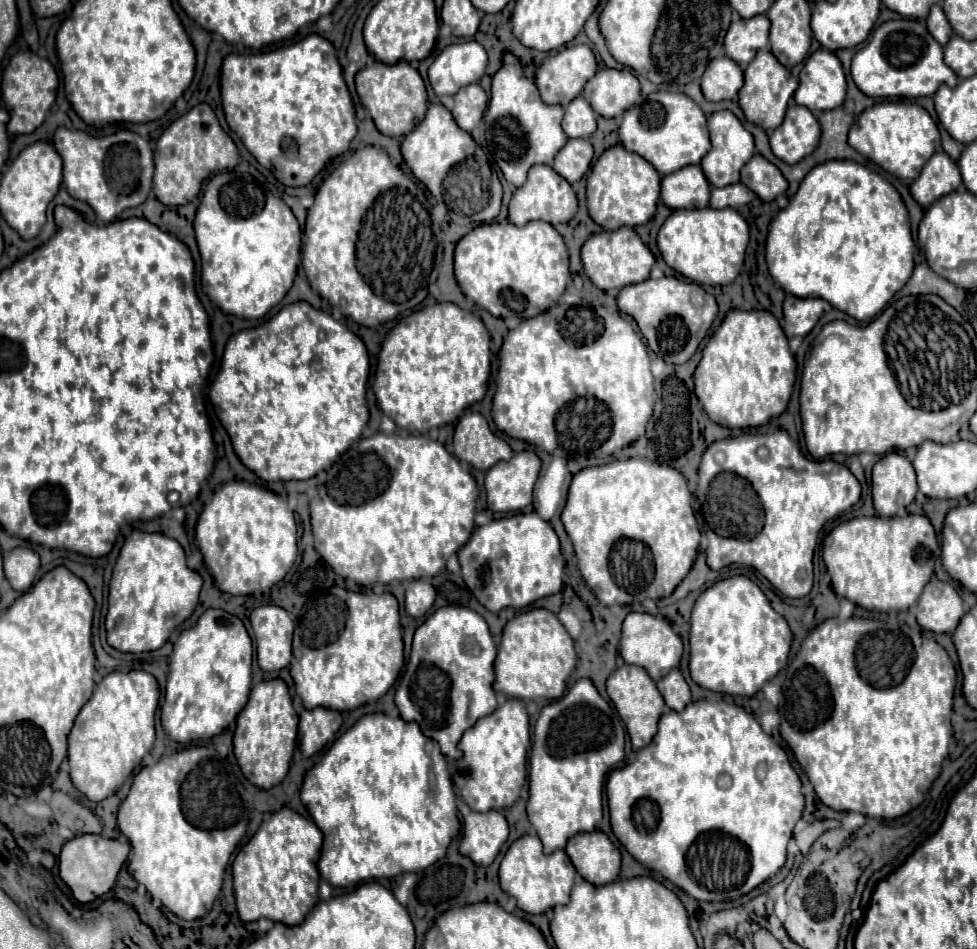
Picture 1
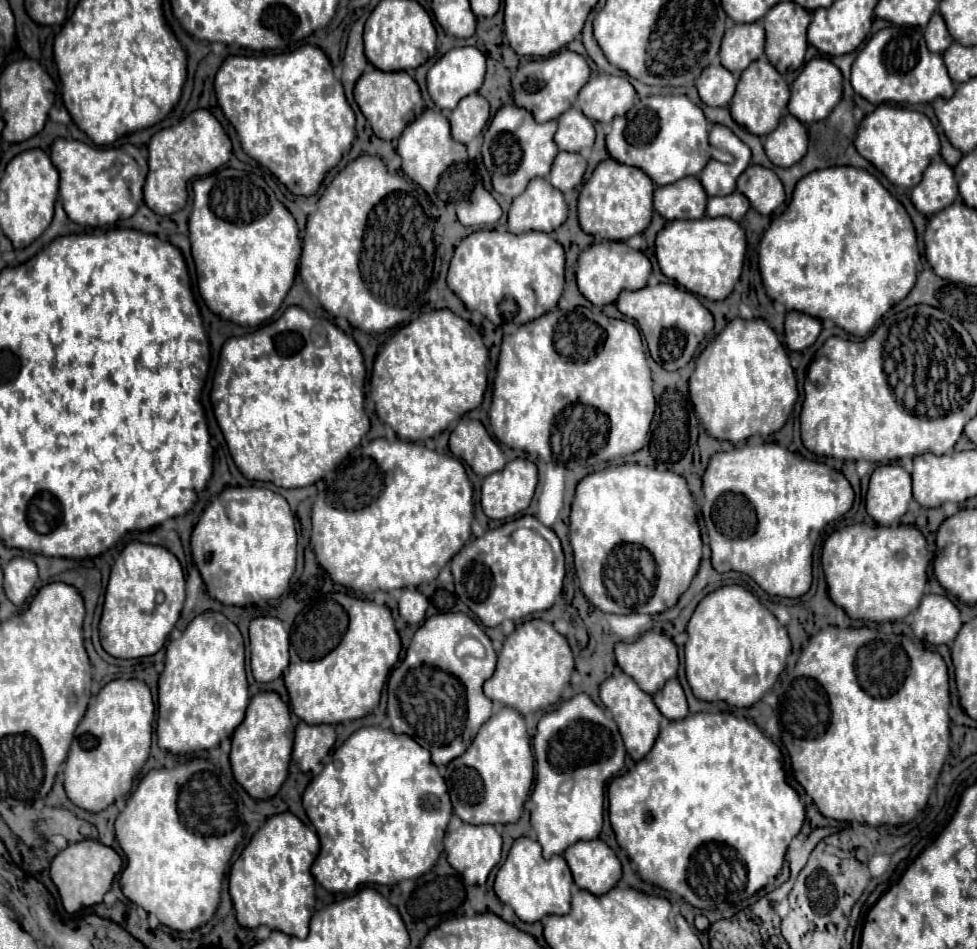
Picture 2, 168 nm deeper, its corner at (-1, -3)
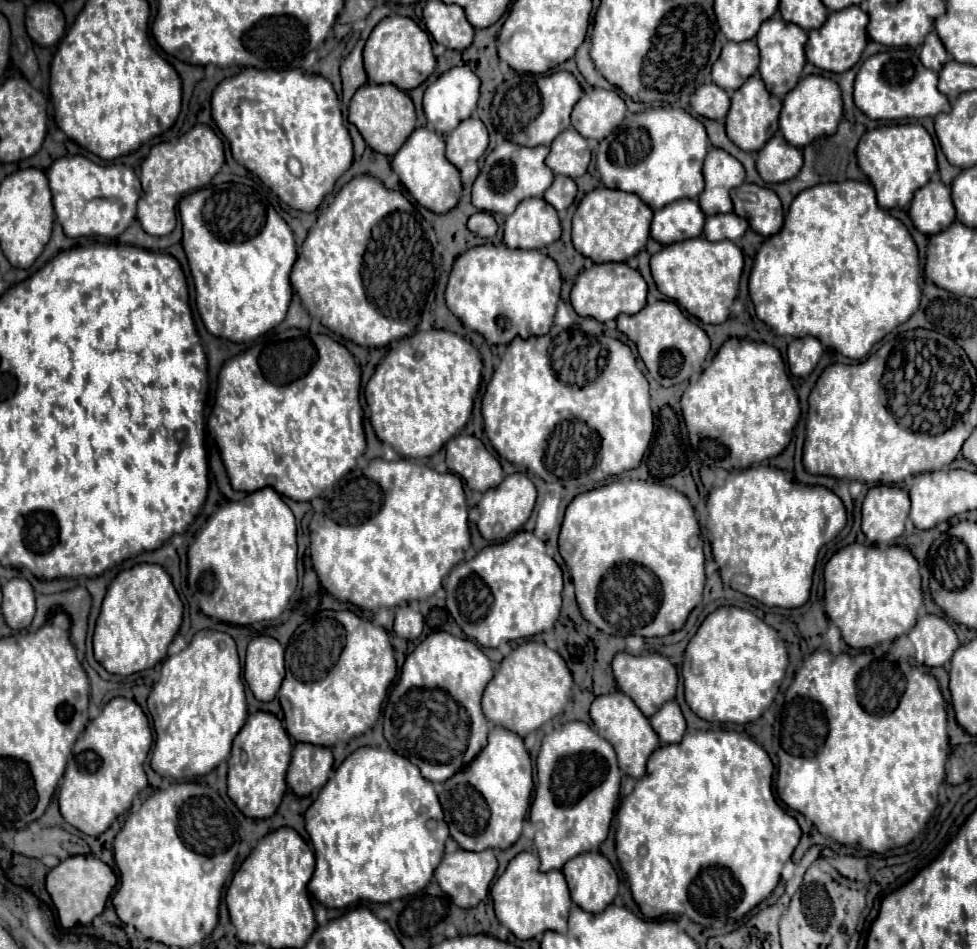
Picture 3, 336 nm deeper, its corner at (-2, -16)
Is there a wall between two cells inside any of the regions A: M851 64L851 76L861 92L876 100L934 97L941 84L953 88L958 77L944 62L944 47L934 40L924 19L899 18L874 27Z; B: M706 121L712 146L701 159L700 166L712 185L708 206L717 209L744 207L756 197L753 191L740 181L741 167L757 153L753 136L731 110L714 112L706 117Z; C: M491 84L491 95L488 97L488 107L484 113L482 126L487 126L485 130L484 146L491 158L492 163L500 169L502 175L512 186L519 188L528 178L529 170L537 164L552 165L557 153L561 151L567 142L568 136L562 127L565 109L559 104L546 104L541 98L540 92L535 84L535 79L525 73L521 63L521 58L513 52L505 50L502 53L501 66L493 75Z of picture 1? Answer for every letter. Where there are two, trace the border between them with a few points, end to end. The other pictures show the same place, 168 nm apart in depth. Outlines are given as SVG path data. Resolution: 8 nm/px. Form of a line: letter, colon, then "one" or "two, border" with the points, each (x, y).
A: one
B: two, border (740, 181), (720, 187), (712, 187)
C: one

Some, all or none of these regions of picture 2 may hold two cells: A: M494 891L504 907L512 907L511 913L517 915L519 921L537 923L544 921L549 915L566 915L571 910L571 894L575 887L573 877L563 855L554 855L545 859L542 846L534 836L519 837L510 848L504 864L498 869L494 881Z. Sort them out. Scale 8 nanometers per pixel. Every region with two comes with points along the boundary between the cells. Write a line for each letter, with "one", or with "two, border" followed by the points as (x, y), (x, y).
A: one

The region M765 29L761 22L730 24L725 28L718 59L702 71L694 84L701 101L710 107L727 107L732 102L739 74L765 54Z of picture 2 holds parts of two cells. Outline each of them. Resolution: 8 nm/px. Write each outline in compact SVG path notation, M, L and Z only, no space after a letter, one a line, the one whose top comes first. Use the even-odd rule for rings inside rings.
M761 22L730 24L718 53L718 61L735 77L765 54L765 29Z
M716 60L702 71L694 84L701 101L710 107L727 107L732 102L738 77Z

